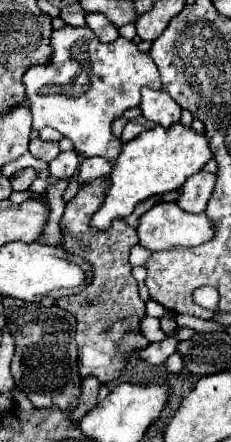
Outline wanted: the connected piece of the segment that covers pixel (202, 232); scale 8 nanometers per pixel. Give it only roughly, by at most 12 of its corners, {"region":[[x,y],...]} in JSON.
{"region":[[157,203],[139,219],[149,251],[197,247],[213,221],[177,203]]}

